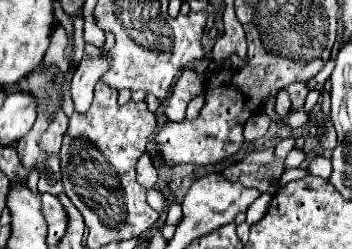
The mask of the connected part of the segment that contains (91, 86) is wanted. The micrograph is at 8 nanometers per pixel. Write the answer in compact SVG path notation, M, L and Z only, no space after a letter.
M105 54L83 56L71 82L71 92L73 92L73 102L77 112L89 110L95 94L95 84L101 80L105 72L109 72L109 68L111 68L111 60Z

